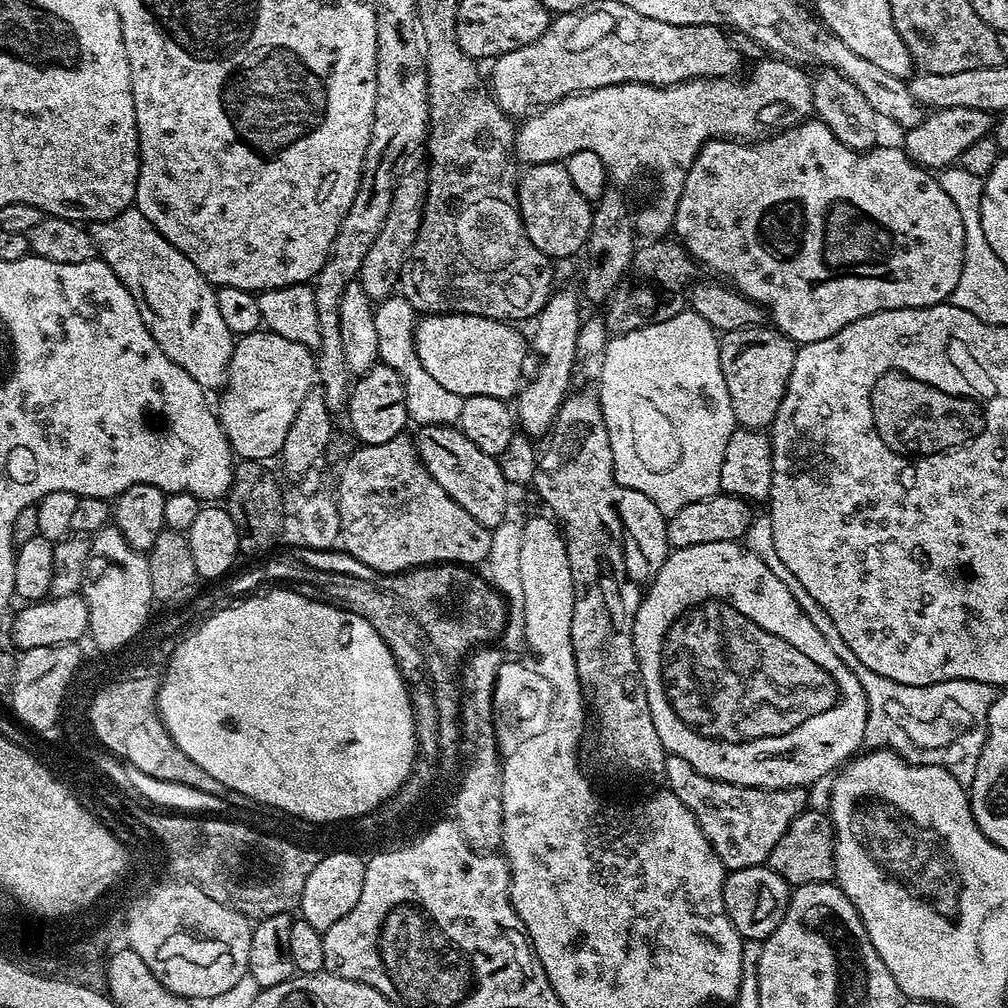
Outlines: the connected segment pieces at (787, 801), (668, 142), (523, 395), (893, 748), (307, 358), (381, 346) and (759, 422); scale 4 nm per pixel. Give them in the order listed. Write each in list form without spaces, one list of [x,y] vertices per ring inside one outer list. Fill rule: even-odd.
[[[665,755],[662,780],[668,783],[665,784],[667,791],[673,792],[678,798],[678,802],[682,802],[694,814],[696,821],[702,826],[710,846],[718,854],[718,858],[728,872],[759,864],[767,865],[770,850],[774,850],[774,846],[778,846],[778,838],[782,838],[782,834],[786,834],[790,822],[794,822],[794,818],[799,812],[805,811],[810,800],[809,793],[802,788],[751,788],[706,778],[706,774],[700,774],[698,770],[694,770],[694,766],[690,766],[690,762],[686,762],[686,758],[677,756]]]
[[[779,58],[757,59],[751,66],[752,73],[745,80],[688,80],[665,88],[655,88],[653,84],[615,84],[589,92],[576,92],[553,104],[543,105],[517,127],[515,155],[521,161],[524,159],[525,165],[531,166],[563,162],[570,154],[578,154],[578,150],[591,150],[607,166],[611,183],[619,186],[632,184],[639,176],[652,172],[656,179],[656,193],[649,198],[645,208],[635,209],[635,235],[644,242],[665,239],[676,223],[678,198],[682,194],[686,174],[707,140],[735,138],[741,142],[755,142],[783,125],[787,116],[789,121],[800,122],[813,115],[812,82],[803,67]]]
[[[572,288],[553,291],[546,306],[535,317],[536,333],[530,336],[530,348],[533,353],[540,355],[540,365],[536,373],[521,387],[514,397],[514,415],[519,431],[531,438],[547,437],[552,430],[552,423],[556,421],[558,410],[567,398],[572,384],[572,367],[578,364],[576,347],[582,321],[580,314],[581,297]]]
[[[771,515],[753,517],[744,544],[780,577],[783,585],[790,590],[790,594],[798,602],[800,609],[810,618],[818,632],[826,638],[834,654],[850,667],[858,682],[862,682],[862,690],[868,699],[868,721],[864,731],[864,744],[872,750],[897,752],[910,764],[942,766],[959,784],[971,786],[974,782],[974,774],[978,770],[978,758],[982,754],[982,746],[988,737],[988,715],[998,695],[997,689],[986,682],[969,680],[951,680],[930,686],[906,686],[874,674],[874,670],[858,662],[858,658],[850,650],[850,646],[843,641],[842,634],[838,632],[838,628],[834,626],[834,622],[822,606],[814,601],[814,598],[807,593],[806,586],[802,586],[798,578],[795,578],[794,574],[783,565],[782,558],[779,557],[774,545]]]
[[[257,330],[239,337],[232,346],[228,379],[224,381],[219,393],[220,408],[218,404],[220,425],[224,428],[233,453],[240,460],[261,462],[271,461],[271,456],[272,459],[279,457],[286,442],[286,433],[290,431],[290,422],[294,422],[294,414],[298,414],[302,398],[306,398],[306,394],[313,391],[315,380],[316,357],[313,349],[298,342],[290,342],[290,338],[282,338],[282,334],[274,334],[267,330]]]
[[[393,294],[379,301],[374,310],[374,326],[377,327],[379,361],[398,370],[404,379],[404,389],[407,396],[407,412],[409,419],[418,426],[455,425],[459,423],[462,412],[463,397],[443,389],[433,377],[422,368],[417,356],[416,343],[413,334],[416,331],[418,313],[410,306],[404,296]]]
[[[775,326],[743,328],[720,336],[722,378],[726,378],[726,390],[730,390],[730,402],[739,427],[771,429],[794,370],[797,347]]]

